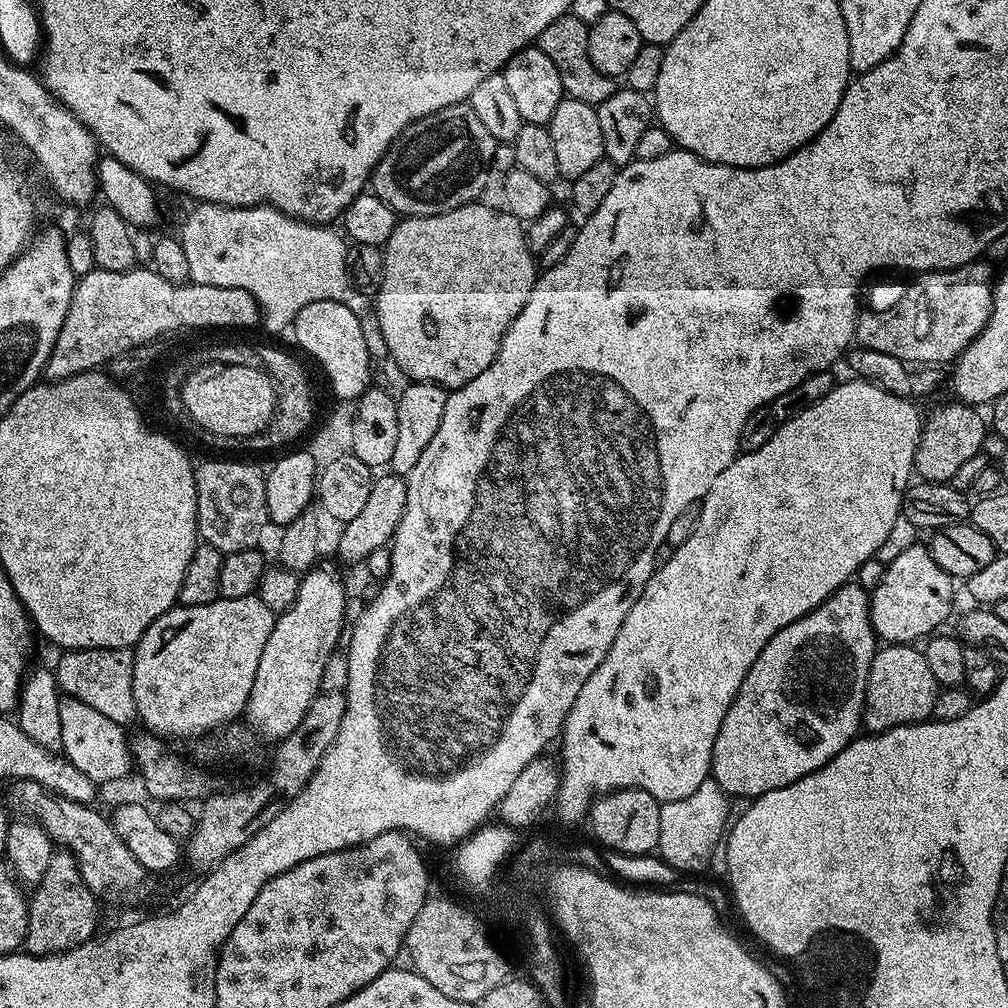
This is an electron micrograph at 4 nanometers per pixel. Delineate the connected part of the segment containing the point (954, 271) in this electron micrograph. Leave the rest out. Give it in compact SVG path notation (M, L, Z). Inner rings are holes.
M973 262L963 264L961 268L949 268L947 272L923 273L919 278L913 279L916 280L913 284L907 285L902 300L896 306L881 312L865 311L857 319L855 343L861 348L882 350L882 354L894 354L894 358L905 360L913 366L944 366L955 361L957 356L967 350L970 342L978 338L992 313L994 272L992 276L987 266L989 267L984 262Z

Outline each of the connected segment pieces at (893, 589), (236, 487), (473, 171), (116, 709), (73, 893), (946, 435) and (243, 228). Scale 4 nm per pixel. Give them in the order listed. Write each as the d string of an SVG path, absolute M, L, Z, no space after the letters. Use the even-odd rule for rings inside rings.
M920 542L910 546L908 550L903 550L898 558L894 558L886 565L882 580L878 583L877 588L870 592L868 609L872 619L872 629L884 644L915 645L933 635L939 629L936 627L951 614L953 577L948 576L946 570L942 570L942 566L938 566L938 562L932 557L931 547L924 545L923 548L923 543Z
M208 460L205 464L197 463L196 473L196 530L199 539L214 546L225 554L238 550L250 550L261 542L260 535L270 521L266 510L265 469L256 464L243 464L240 460Z
M467 103L451 104L438 110L414 124L407 124L392 139L392 145L386 149L383 158L376 163L376 169L370 177L370 191L373 196L382 198L401 217L433 216L449 212L463 204L473 203L488 180L492 155L498 141L482 126L478 114Z
M77 648L63 653L64 656L54 664L56 686L65 697L86 702L86 706L94 706L101 714L106 714L110 722L118 722L128 726L131 720L137 719L136 703L134 702L134 658L126 648Z
M67 850L53 851L42 882L31 889L28 900L28 933L23 947L30 956L59 956L97 935L96 895L82 882L76 858Z
M951 402L945 408L940 408L931 417L927 417L924 429L920 431L920 445L916 451L915 475L924 482L948 482L954 474L958 474L962 466L970 458L981 453L983 438L986 433L986 420L979 416L975 407L959 402Z
M225 204L195 205L196 209L184 220L178 231L182 250L186 250L186 263L190 265L188 280L202 286L224 286L234 290L246 290L258 302L262 317L262 328L268 332L280 332L291 325L292 320L310 302L349 299L353 286L348 281L346 254L349 245L335 227L322 224L308 224L296 220L276 208L257 206L255 208L228 208Z

